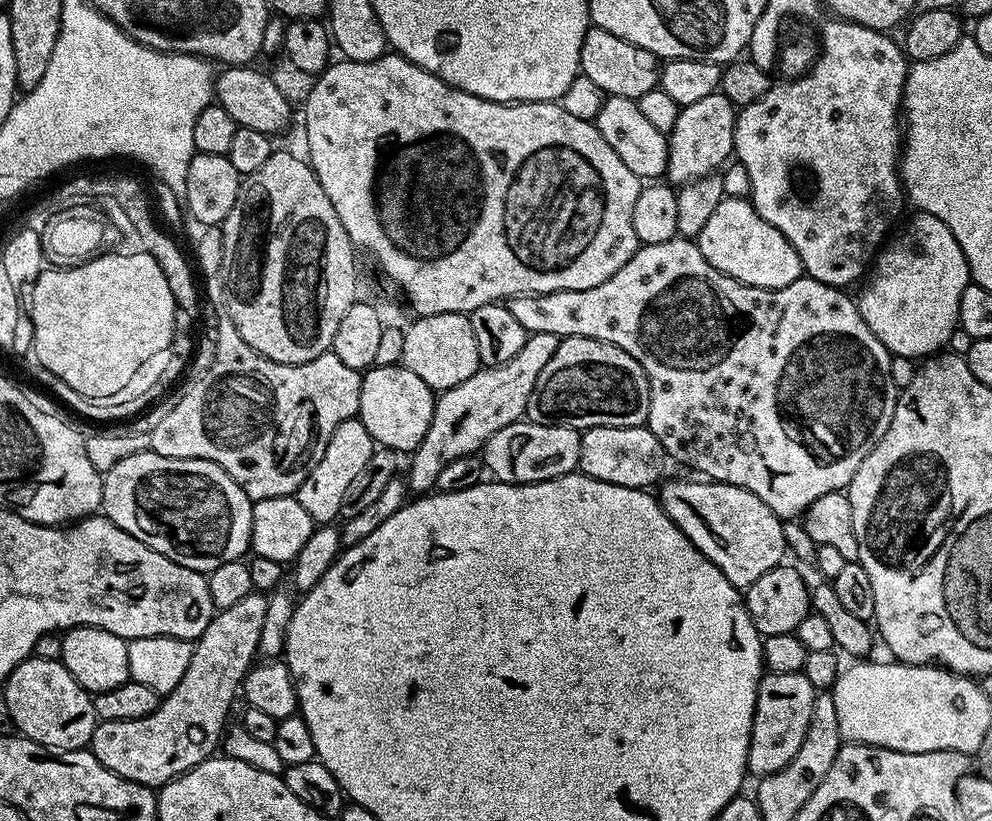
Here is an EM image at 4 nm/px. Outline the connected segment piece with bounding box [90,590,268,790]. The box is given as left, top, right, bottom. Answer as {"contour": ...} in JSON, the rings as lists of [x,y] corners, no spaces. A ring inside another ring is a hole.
{"contour":[[[255,590],[246,594],[246,598],[240,599],[234,606],[219,609],[209,619],[206,630],[202,630],[202,634],[194,641],[190,666],[186,666],[182,682],[178,682],[178,686],[174,686],[174,690],[161,699],[159,708],[142,718],[100,720],[97,723],[90,745],[94,758],[98,758],[106,770],[114,770],[114,774],[153,790],[163,788],[174,778],[209,759],[225,739],[224,723],[228,720],[228,711],[231,710],[232,703],[238,700],[246,674],[257,659],[258,642],[262,638],[262,622],[266,622],[267,609],[268,596]]]}

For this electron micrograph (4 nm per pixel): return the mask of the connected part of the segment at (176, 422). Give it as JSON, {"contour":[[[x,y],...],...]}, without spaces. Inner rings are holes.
{"contour":[[[216,226],[205,227],[201,232],[204,233],[196,240],[196,256],[200,259],[198,272],[206,293],[206,304],[212,307],[211,315],[216,321],[216,353],[212,363],[181,394],[180,401],[156,425],[151,425],[150,449],[166,458],[214,462],[226,470],[226,474],[230,474],[238,486],[242,486],[248,499],[253,502],[262,498],[291,496],[302,486],[302,482],[306,482],[310,470],[318,466],[318,458],[326,454],[330,434],[334,434],[342,422],[353,419],[359,413],[361,373],[344,365],[331,350],[310,362],[276,364],[251,348],[246,338],[238,334],[238,326],[234,326],[234,318],[230,318],[226,302],[224,279],[220,273],[224,257],[224,233]]]}

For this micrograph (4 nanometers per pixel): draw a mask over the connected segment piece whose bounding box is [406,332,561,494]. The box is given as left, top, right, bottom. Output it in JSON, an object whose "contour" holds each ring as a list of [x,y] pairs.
{"contour":[[[533,332],[526,346],[522,346],[522,350],[518,350],[510,362],[482,366],[470,374],[466,382],[458,382],[458,386],[439,393],[426,438],[411,453],[406,468],[407,491],[412,494],[431,493],[435,489],[438,474],[442,474],[442,466],[454,462],[454,458],[477,455],[498,430],[516,421],[523,421],[534,382],[538,382],[538,374],[542,374],[546,362],[554,358],[560,342],[561,337],[554,334]]]}

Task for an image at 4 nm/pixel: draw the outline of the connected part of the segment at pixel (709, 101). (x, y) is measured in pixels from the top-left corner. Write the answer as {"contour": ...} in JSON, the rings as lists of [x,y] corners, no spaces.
{"contour":[[[719,90],[681,108],[678,122],[674,122],[674,130],[668,136],[667,183],[683,186],[692,180],[713,175],[733,155],[737,115],[738,108]]]}

